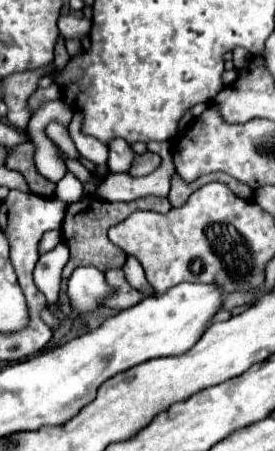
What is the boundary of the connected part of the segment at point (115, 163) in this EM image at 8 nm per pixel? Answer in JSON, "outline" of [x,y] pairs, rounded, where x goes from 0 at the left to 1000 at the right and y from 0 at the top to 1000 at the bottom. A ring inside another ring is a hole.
{"outline":[[[404,310],[389,319],[396,328],[396,377],[404,381],[462,381],[484,364],[484,350],[491,350],[491,337],[476,333],[469,319],[455,319],[455,310]]]}

